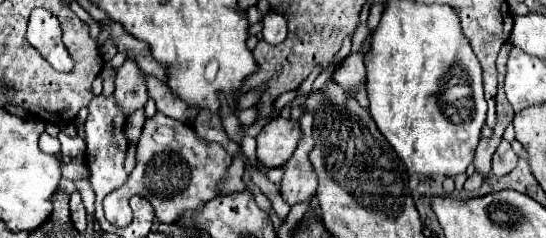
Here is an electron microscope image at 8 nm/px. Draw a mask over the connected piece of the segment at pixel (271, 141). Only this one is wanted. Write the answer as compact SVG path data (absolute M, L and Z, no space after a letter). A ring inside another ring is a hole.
M275 119L269 121L259 137L257 137L257 159L267 167L283 167L287 159L293 155L297 141L301 137L301 129L297 121L291 119Z

